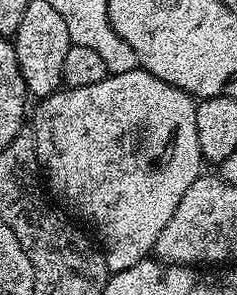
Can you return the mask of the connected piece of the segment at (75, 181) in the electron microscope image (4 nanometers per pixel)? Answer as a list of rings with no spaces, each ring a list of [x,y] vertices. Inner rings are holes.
[[[135,66],[128,74],[107,75],[106,80],[104,82],[96,82],[96,86],[63,87],[61,90],[52,93],[51,96],[41,97],[37,104],[38,109],[35,112],[33,109],[32,112],[32,120],[34,116],[34,129],[32,129],[34,149],[38,155],[41,171],[44,173],[45,183],[48,185],[52,196],[52,191],[54,191],[55,197],[53,196],[53,199],[71,217],[79,216],[79,218],[74,218],[81,221],[83,225],[91,224],[94,227],[95,233],[93,232],[93,235],[100,245],[102,255],[106,258],[107,273],[113,274],[120,270],[128,270],[128,266],[136,266],[136,262],[147,259],[154,251],[156,238],[160,238],[160,230],[164,230],[164,226],[168,226],[168,221],[172,219],[176,206],[180,206],[180,198],[184,198],[188,186],[192,186],[192,182],[196,182],[196,178],[203,175],[204,172],[200,138],[196,136],[195,97],[190,96],[184,90],[178,89],[174,83],[164,82],[160,78],[148,74],[141,66]]]

